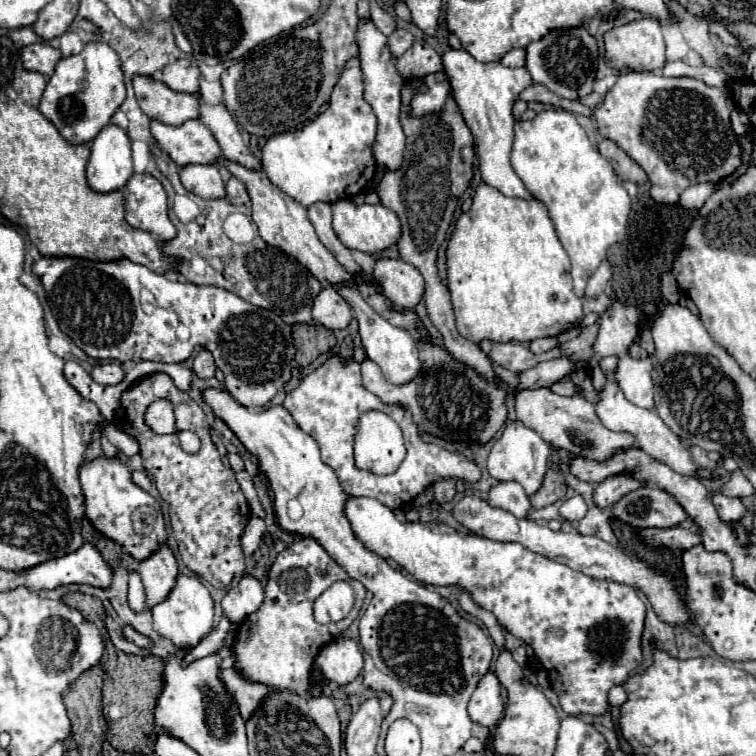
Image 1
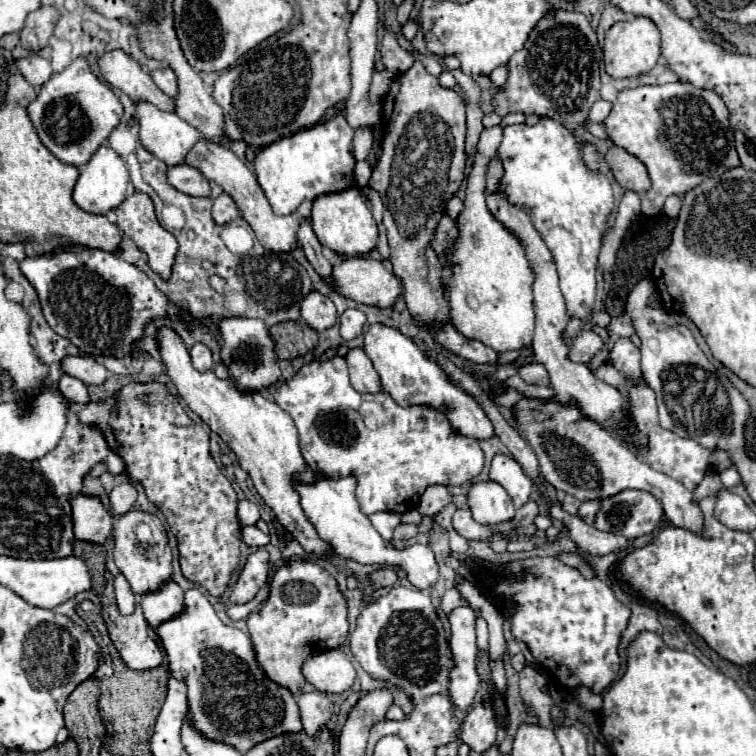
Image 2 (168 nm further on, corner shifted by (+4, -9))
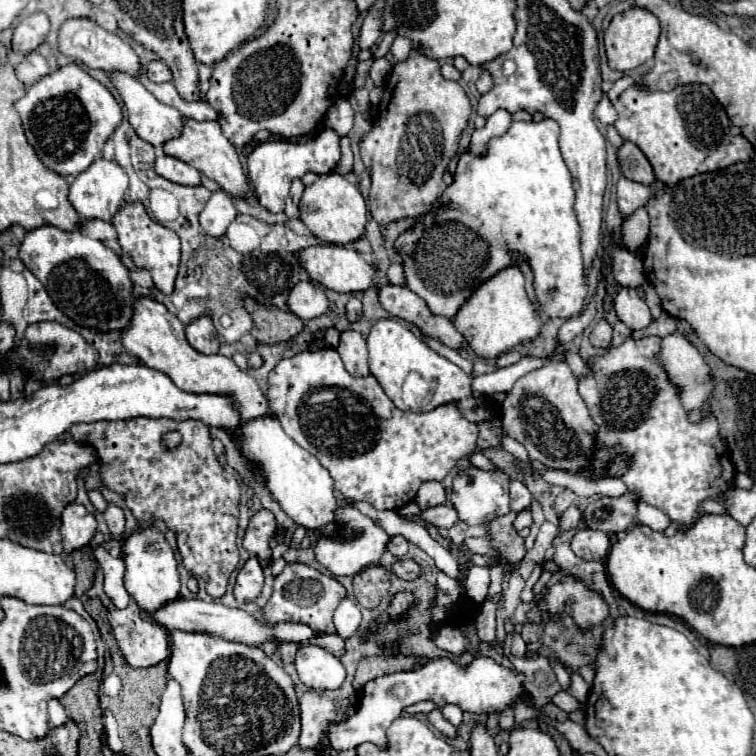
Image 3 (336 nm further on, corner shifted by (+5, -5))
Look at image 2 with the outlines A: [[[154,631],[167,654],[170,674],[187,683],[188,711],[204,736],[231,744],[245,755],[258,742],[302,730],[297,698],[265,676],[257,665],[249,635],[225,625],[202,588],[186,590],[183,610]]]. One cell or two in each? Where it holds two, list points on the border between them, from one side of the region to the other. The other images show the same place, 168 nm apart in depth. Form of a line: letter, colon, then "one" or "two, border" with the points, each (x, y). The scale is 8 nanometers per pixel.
A: one

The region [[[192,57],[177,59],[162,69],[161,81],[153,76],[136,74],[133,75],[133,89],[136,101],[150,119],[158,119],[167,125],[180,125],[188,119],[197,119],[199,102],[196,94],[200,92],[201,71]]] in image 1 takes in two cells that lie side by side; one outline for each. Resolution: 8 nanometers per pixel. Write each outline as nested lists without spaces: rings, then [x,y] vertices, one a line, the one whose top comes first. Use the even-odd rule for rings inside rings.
[[[192,57],[177,59],[162,69],[161,81],[173,91],[197,94],[200,92],[201,71]]]
[[[133,75],[132,82],[136,101],[150,119],[177,126],[198,118],[196,94],[173,91],[163,81],[148,75]]]

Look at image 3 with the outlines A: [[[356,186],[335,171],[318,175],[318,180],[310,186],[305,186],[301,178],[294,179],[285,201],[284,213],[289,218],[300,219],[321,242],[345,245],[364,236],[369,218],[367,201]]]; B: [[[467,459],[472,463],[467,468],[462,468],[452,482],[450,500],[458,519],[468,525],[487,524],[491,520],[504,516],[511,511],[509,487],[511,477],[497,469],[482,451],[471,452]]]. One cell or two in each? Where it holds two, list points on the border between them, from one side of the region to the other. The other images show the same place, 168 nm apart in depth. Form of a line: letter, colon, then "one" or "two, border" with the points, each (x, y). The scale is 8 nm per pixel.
A: two, border (305, 186), (297, 203), (299, 218)
B: two, border (472, 465), (481, 469), (496, 469)

